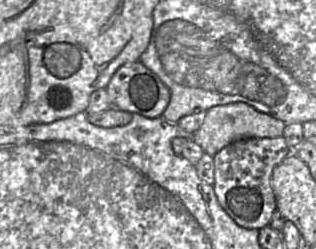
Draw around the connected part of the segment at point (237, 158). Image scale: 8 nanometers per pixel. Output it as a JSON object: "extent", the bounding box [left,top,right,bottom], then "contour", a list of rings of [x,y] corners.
{"extent":[213,136,294,230],"contour":[[[283,136],[275,138],[240,139],[221,149],[213,156],[215,181],[213,189],[219,204],[239,226],[260,230],[269,226],[277,210],[271,187],[274,168],[294,151]]]}

